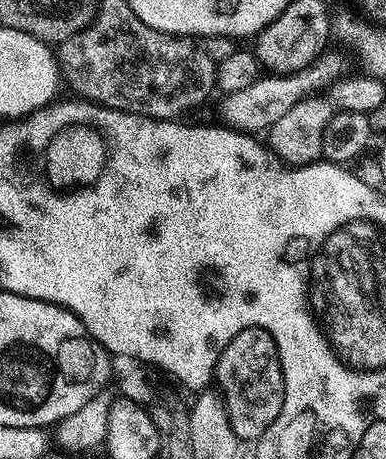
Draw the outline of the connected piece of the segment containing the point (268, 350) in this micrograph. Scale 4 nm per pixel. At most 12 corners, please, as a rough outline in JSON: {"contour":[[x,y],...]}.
{"contour":[[245,327],[214,380],[229,427],[254,443],[281,415],[273,335]]}

